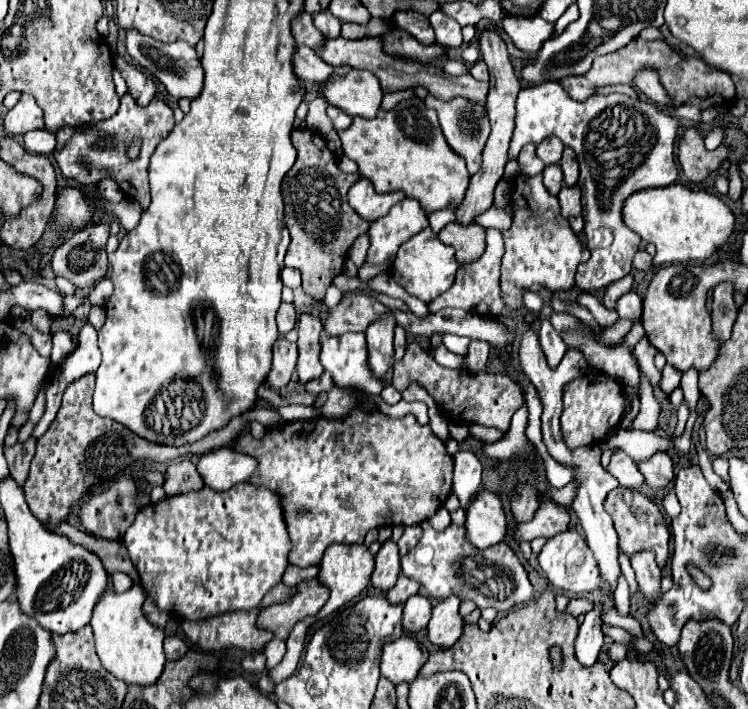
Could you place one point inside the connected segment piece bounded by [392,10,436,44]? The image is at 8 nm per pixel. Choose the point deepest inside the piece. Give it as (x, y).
(410, 20)

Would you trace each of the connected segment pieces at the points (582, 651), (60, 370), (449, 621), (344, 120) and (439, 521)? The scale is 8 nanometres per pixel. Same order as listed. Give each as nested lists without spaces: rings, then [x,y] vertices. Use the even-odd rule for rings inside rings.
[[[594,604],[594,608],[586,614],[578,638],[576,638],[576,658],[584,664],[584,666],[592,666],[598,660],[602,642],[604,642],[604,634],[602,634],[602,612],[604,606],[602,604]]]
[[[86,322],[84,332],[78,334],[78,346],[74,350],[74,354],[60,366],[54,366],[52,374],[50,374],[50,386],[46,390],[46,412],[42,416],[42,420],[36,424],[32,436],[40,438],[46,432],[46,426],[52,424],[60,402],[62,402],[62,394],[64,388],[68,386],[68,382],[88,374],[88,372],[96,372],[100,366],[100,350],[96,344],[96,330],[90,322]]]
[[[448,596],[432,610],[428,624],[428,638],[438,646],[452,646],[464,632],[464,618],[460,616],[460,598]]]
[[[328,106],[328,116],[330,116],[332,124],[334,124],[334,130],[344,130],[344,128],[348,128],[352,124],[352,118],[344,116],[344,112],[340,108],[336,108],[336,106]]]
[[[442,506],[428,522],[430,522],[430,526],[432,526],[434,530],[444,530],[444,528],[450,526],[450,512]]]

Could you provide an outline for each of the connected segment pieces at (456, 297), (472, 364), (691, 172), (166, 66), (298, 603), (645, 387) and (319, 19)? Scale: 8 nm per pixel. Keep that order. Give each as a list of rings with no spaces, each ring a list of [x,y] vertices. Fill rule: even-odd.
[[[486,228],[486,252],[472,264],[460,266],[456,272],[456,280],[448,292],[438,296],[436,300],[428,302],[430,312],[438,312],[446,306],[452,308],[464,308],[470,312],[478,312],[480,316],[490,316],[496,318],[500,316],[504,308],[504,300],[500,294],[500,258],[504,254],[504,242],[502,242],[502,232],[496,228]]]
[[[472,342],[468,348],[468,364],[466,364],[468,370],[470,372],[482,372],[488,356],[490,356],[488,342]]]
[[[694,126],[686,128],[686,132],[678,144],[678,160],[680,160],[684,176],[690,182],[702,182],[730,154],[732,154],[732,150],[726,144],[720,144],[716,150],[706,150],[702,134]]]
[[[128,28],[126,30],[126,48],[128,48],[128,54],[132,56],[132,60],[140,68],[148,70],[154,78],[158,78],[174,98],[190,98],[192,100],[200,94],[204,72],[200,66],[200,58],[196,56],[196,50],[190,44],[186,44],[186,42],[164,44],[160,40],[140,34],[136,28]]]
[[[318,578],[304,580],[296,586],[296,594],[284,602],[276,602],[260,608],[258,628],[268,630],[278,640],[286,640],[296,622],[306,616],[316,616],[316,612],[326,604],[328,588],[320,584]]]
[[[644,376],[644,384],[640,384],[640,410],[638,410],[636,418],[632,420],[630,428],[652,432],[658,428],[659,418],[660,406],[658,406],[658,400],[654,398],[654,390]]]
[[[324,10],[324,12],[318,12],[318,14],[314,16],[314,26],[316,26],[326,38],[338,38],[338,36],[340,36],[340,26],[342,26],[342,22],[340,22],[336,16],[332,16],[328,10]]]

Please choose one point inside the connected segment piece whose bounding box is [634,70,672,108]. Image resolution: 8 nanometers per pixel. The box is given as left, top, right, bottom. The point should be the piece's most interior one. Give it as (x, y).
(647, 82)

